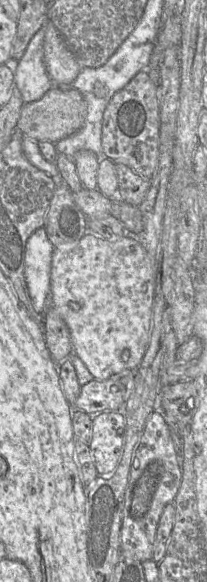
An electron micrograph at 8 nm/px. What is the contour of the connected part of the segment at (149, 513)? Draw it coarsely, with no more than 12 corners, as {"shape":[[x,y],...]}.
{"shape":[[161,411],[134,451],[120,551],[152,560],[164,507],[181,482]]}

